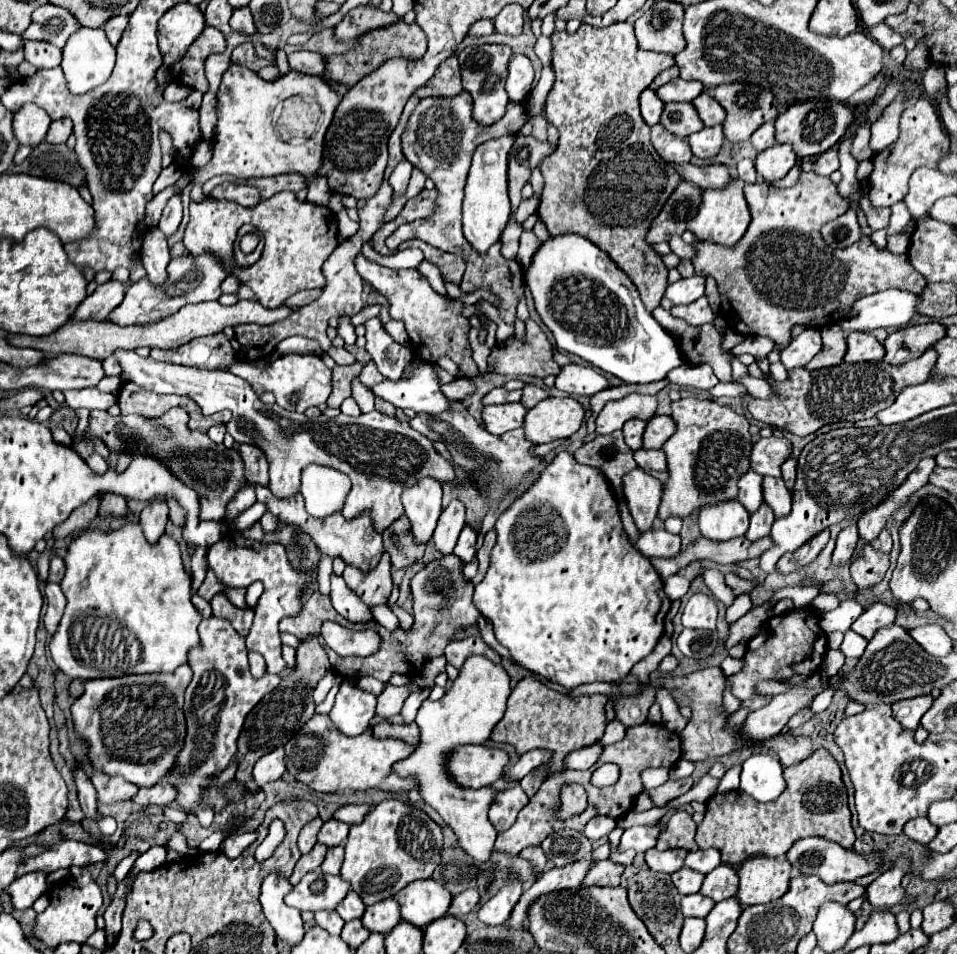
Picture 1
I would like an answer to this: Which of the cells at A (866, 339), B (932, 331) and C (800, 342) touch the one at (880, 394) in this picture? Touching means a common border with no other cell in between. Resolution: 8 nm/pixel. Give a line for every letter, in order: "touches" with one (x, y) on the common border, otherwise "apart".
A: touches (862, 362)
B: touches (907, 361)
C: touches (796, 367)

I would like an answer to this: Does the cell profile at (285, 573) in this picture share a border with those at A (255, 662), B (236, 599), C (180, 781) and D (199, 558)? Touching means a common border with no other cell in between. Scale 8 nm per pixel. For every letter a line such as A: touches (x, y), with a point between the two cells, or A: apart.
A: touches (262, 657)
B: touches (235, 588)
C: touches (272, 673)
D: touches (206, 559)

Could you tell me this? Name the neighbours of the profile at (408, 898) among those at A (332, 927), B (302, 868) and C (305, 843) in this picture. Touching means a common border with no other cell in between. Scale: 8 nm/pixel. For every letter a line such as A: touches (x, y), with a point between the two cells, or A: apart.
A: apart
B: apart
C: apart

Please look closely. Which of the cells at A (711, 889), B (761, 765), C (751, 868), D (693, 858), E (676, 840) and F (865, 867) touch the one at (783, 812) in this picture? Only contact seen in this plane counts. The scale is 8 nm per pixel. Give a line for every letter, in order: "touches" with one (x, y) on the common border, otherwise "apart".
A: touches (729, 864)
B: touches (767, 801)
C: touches (761, 855)
D: touches (715, 848)
E: touches (694, 837)
F: touches (818, 836)

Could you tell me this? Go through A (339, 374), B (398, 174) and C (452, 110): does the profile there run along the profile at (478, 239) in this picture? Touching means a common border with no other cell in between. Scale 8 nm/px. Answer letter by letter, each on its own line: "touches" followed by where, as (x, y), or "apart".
A: apart
B: apart
C: touches (476, 148)

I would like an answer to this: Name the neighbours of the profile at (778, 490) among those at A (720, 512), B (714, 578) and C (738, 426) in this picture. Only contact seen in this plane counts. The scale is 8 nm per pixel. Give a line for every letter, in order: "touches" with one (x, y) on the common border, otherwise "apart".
A: apart
B: apart
C: apart

